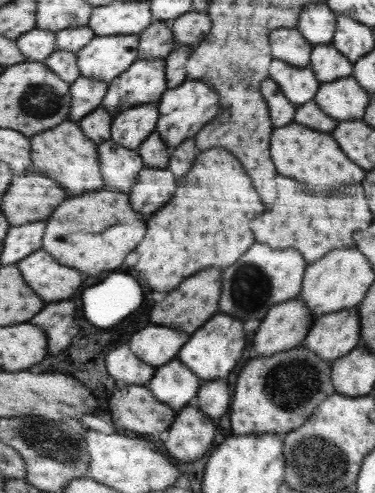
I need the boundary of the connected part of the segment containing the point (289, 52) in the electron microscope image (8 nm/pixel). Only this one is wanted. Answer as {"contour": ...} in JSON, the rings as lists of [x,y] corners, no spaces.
{"contour":[[[279,28],[273,32],[273,56],[283,60],[289,66],[297,68],[309,67],[311,63],[313,44],[301,36],[295,28]]]}

